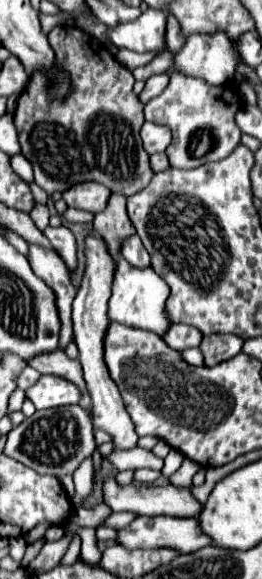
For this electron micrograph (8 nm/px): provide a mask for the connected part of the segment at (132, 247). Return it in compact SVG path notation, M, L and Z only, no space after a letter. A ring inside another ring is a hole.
M137 234L125 240L125 244L123 244L123 248L121 248L121 256L123 256L131 266L135 266L135 268L149 268L149 266L151 266L149 254L145 252L145 248L143 248L141 240L137 238Z

